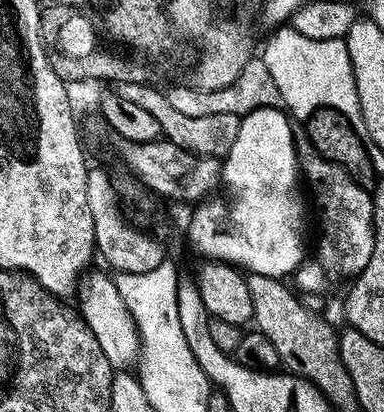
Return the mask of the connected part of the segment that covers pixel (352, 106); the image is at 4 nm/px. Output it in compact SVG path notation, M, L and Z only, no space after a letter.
M280 26L275 29L276 34L272 35L265 48L264 53L262 53L262 59L265 62L266 67L268 68L269 74L272 76L274 89L282 99L282 103L285 106L285 109L289 112L289 115L299 120L305 120L307 117L311 116L316 110L320 108L334 108L337 112L344 114L346 118L349 120L349 124L359 133L363 133L365 131L365 124L363 122L363 114L360 110L359 106L359 94L356 90L355 84L355 76L354 76L354 67L351 66L351 58L348 54L347 46L343 39L312 39L304 36L304 34L300 34L296 31L292 26Z

